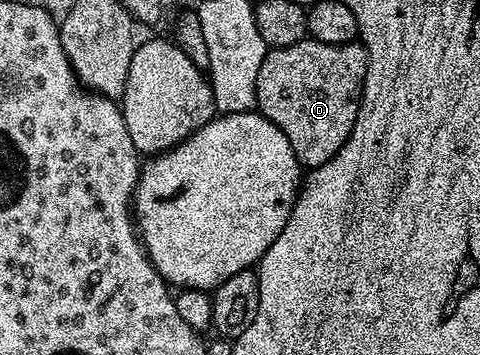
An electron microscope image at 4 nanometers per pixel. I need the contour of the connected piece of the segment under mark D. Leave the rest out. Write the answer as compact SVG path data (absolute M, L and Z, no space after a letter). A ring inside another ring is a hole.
M308 37L295 45L266 50L257 79L256 110L291 141L302 168L331 161L351 137L361 111L369 54L360 42L327 45Z

